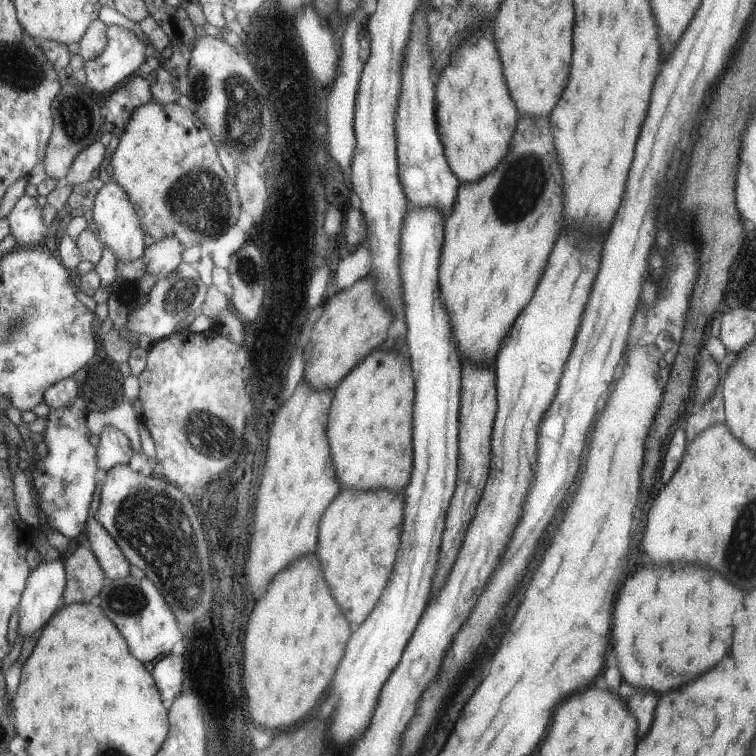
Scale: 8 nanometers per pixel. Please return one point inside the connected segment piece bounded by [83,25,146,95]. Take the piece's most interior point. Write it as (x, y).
(124, 53)

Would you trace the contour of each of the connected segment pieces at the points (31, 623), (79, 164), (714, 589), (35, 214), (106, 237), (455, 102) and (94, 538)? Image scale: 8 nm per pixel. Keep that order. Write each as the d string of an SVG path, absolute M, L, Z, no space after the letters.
M61 558L40 562L32 569L20 602L18 636L34 636L47 626L62 606L66 584L66 564Z
M100 140L88 146L86 150L83 150L76 157L75 162L71 166L71 170L68 170L68 174L64 178L56 180L57 186L63 187L68 184L73 187L76 184L82 184L82 182L92 179L92 172L102 164L106 149L107 147Z
M646 566L638 570L632 578L628 578L628 582L624 582L624 590L620 590L620 602L616 602L616 630L612 630L612 648L616 650L616 660L624 682L664 694L708 672L730 652L732 634L746 616L742 598L744 592L734 588L718 574L712 574L708 568L688 566L684 570L670 570L654 566L650 572L650 566Z
M23 195L8 214L11 233L17 246L37 247L44 238L45 226L36 197Z
M114 178L104 183L95 196L94 205L90 214L97 226L97 237L103 246L106 246L110 252L113 252L115 260L130 264L134 260L143 256L144 250L144 233L140 226L140 220L128 192Z
M493 26L470 36L464 50L454 52L454 66L448 74L439 73L435 81L435 101L438 103L439 135L443 141L447 161L460 182L478 182L490 174L500 160L510 152L510 140L516 130L518 112L508 94L502 64L494 48Z
M97 517L88 518L87 529L85 530L91 550L103 567L107 579L121 579L130 575L130 564L122 550L118 548L119 543L112 538L112 535L98 522Z

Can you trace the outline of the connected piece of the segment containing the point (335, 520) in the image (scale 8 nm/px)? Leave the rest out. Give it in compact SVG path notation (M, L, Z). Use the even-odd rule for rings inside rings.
M342 490L323 514L324 522L320 522L320 550L316 556L324 566L324 580L332 586L332 594L336 594L336 602L340 602L340 610L348 614L348 622L362 625L372 610L379 604L384 589L387 588L391 574L394 572L396 557L400 548L400 537L403 536L404 496L392 494L390 490Z

